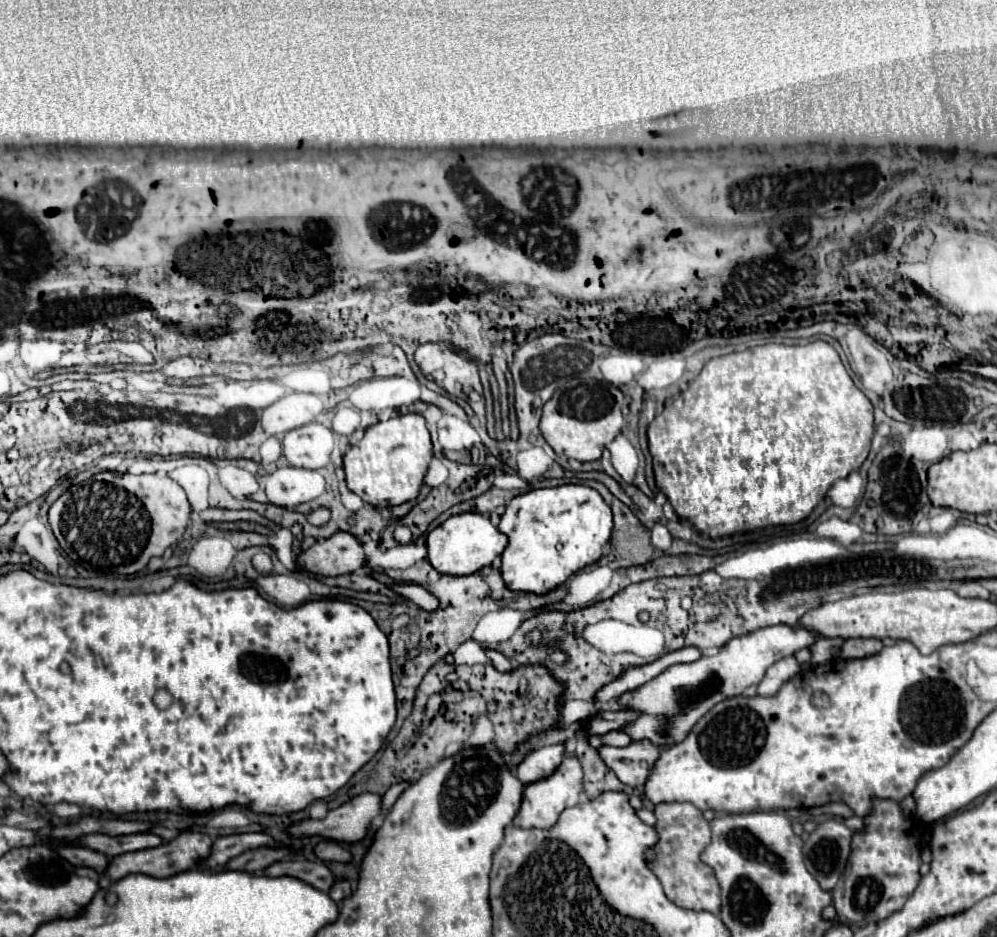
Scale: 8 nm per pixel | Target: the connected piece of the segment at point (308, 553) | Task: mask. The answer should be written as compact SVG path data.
M336 532L332 538L316 542L296 558L300 568L320 576L350 574L364 566L364 562L366 554L362 544L348 532Z

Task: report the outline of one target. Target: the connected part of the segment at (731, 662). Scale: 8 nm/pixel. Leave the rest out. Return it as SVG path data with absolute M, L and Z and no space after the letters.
M770 626L758 628L752 634L742 634L730 638L714 656L702 656L696 662L674 664L660 672L656 678L648 680L636 690L628 690L616 698L616 704L624 710L636 710L640 716L636 722L622 726L634 742L650 740L654 746L676 746L692 730L692 726L708 712L712 706L724 698L734 698L744 694L752 684L758 684L768 666L786 658L788 654L808 648L818 636L800 626Z

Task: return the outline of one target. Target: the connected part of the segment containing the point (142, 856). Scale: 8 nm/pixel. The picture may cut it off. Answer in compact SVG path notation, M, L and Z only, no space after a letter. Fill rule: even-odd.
M184 832L184 834L178 834L174 840L170 840L170 842L166 842L166 844L160 844L160 846L156 846L156 848L126 852L126 854L120 854L120 856L112 858L112 860L110 860L110 866L108 866L108 870L106 870L106 874L108 874L112 880L120 880L120 878L124 878L126 874L136 874L136 872L142 872L142 874L148 874L148 876L154 876L154 878L168 878L168 876L172 876L172 874L198 868L198 866L210 856L212 844L214 844L214 840L212 840L208 834Z

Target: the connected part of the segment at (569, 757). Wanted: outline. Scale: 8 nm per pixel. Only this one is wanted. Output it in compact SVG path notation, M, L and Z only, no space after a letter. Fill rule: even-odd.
M566 754L564 762L548 778L542 778L540 782L532 782L532 786L524 786L522 806L516 818L512 820L512 824L518 828L552 828L564 808L576 806L580 802L582 776L584 774L582 774L580 760L574 754Z

